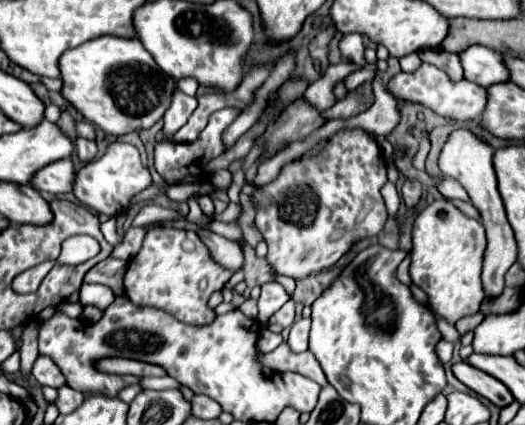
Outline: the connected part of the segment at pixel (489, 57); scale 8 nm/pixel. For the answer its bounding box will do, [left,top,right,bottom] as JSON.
[460,46,508,86]

